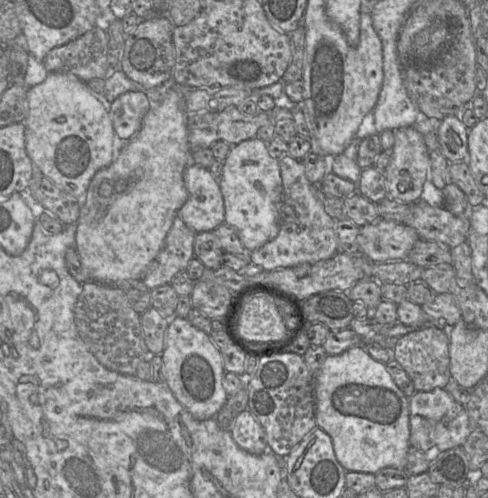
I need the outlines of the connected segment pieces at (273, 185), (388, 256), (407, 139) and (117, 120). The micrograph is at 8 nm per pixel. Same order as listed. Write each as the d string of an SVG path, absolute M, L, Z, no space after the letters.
M255 137L231 146L229 154L224 161L223 174L219 185L224 199L225 224L236 231L248 254L261 248L278 235L283 184L279 160L269 154L265 142Z
M379 219L360 227L361 254L378 263L406 261L420 237L410 226Z
M413 127L400 128L394 131L394 136L391 160L385 173L387 197L411 205L421 199L424 183L430 177L429 150L423 136Z
M126 92L107 103L107 107L116 136L128 142L137 135L150 102L143 92Z

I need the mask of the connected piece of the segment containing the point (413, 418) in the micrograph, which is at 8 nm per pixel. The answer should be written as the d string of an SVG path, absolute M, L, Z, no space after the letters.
M444 388L431 391L415 391L409 398L410 438L406 471L409 475L419 475L430 466L444 451L463 446L470 434L466 409L458 403Z

